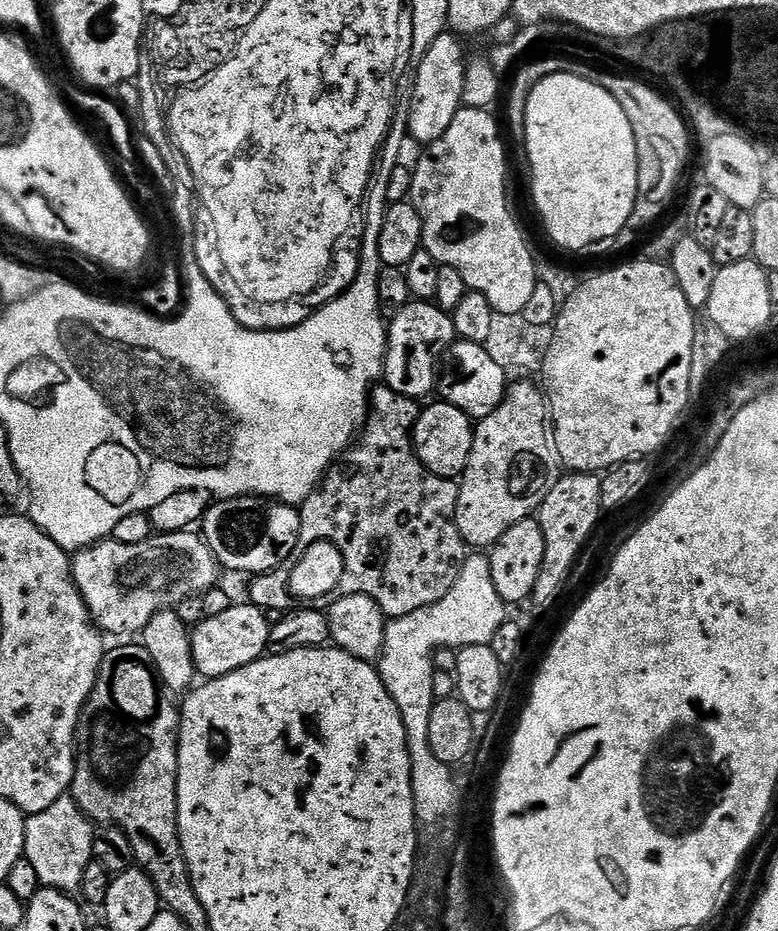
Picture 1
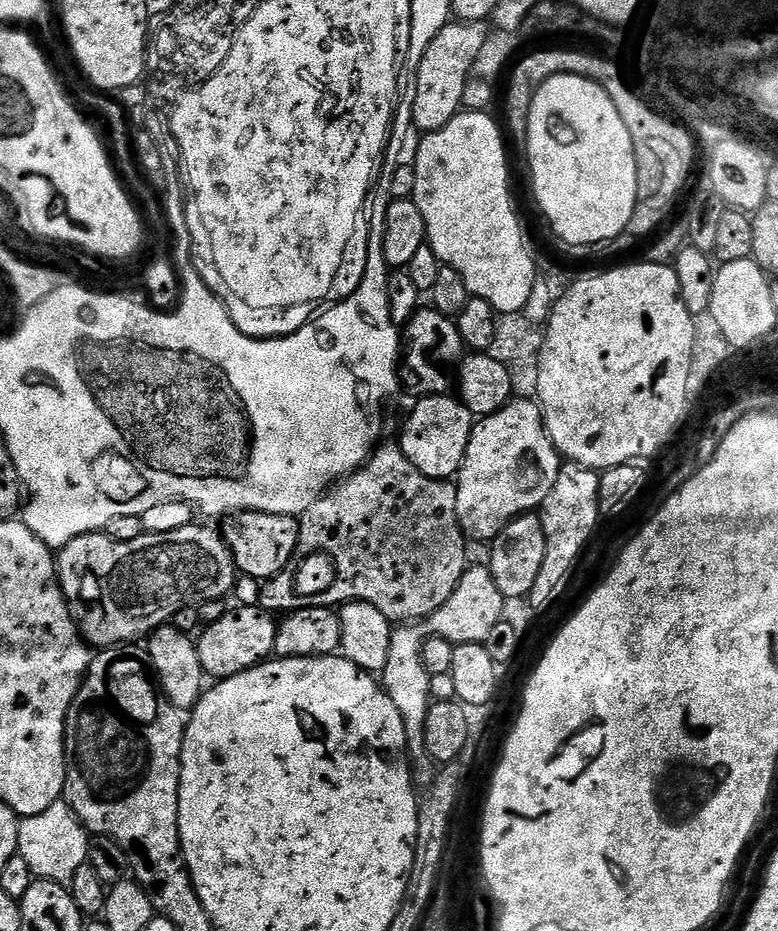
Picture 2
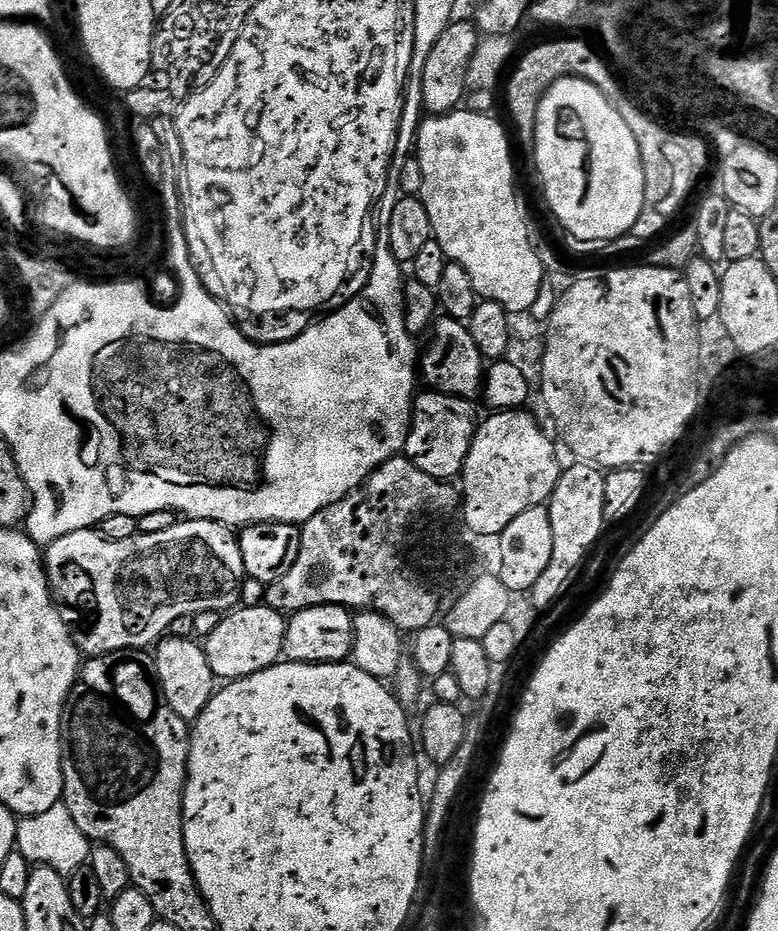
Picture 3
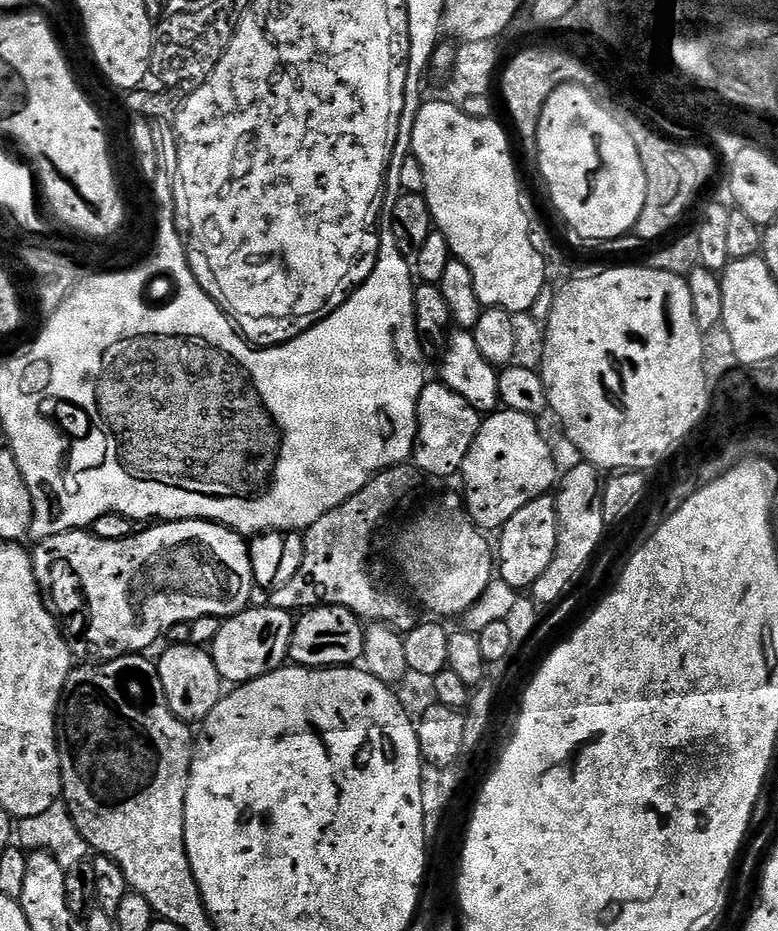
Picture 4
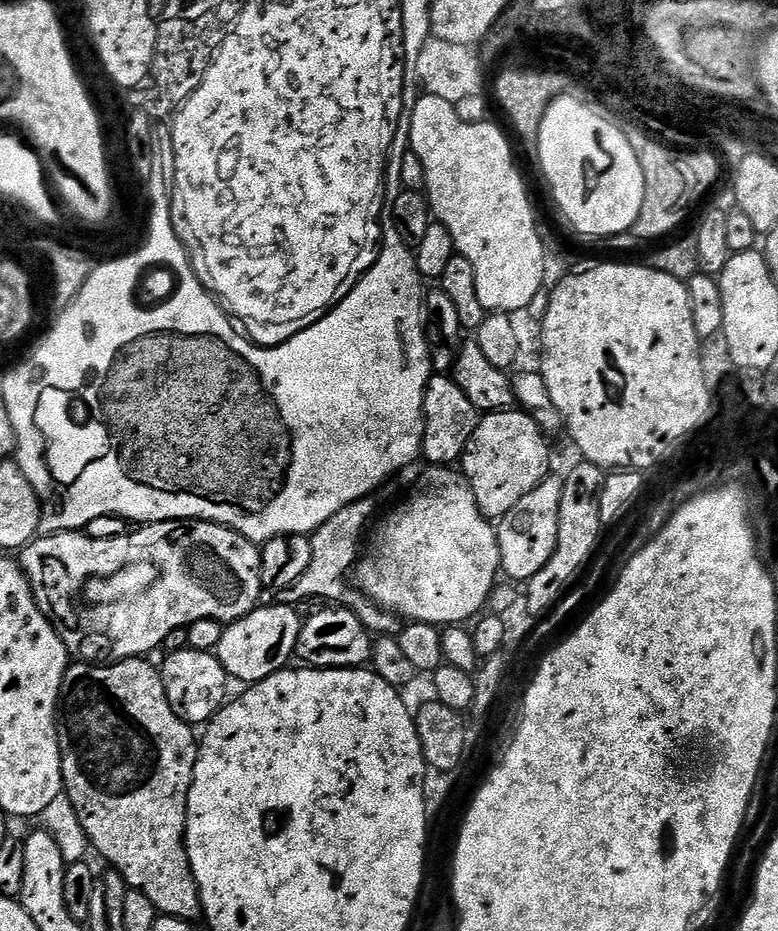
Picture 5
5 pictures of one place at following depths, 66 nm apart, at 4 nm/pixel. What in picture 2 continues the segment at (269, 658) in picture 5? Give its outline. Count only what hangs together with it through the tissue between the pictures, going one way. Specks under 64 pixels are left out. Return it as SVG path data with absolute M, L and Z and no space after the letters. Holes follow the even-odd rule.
M240 608L237 612L225 611L218 622L207 625L198 636L200 661L205 673L212 678L233 676L253 668L273 655L278 624L256 608Z

